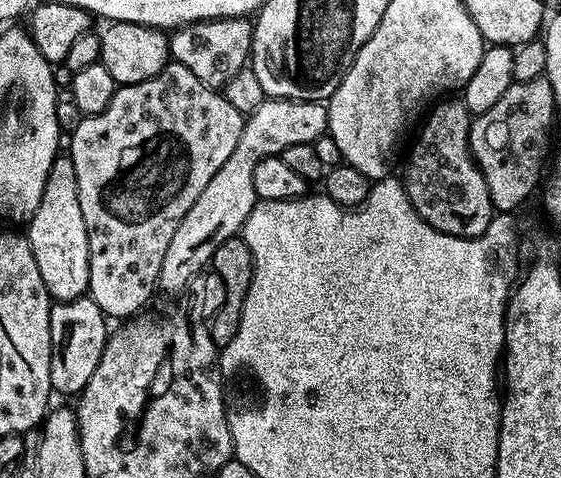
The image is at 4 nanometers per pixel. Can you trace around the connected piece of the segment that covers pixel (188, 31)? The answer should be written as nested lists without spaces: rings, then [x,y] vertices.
[[[220,17],[214,21],[197,21],[193,25],[182,25],[172,30],[169,37],[169,56],[176,64],[187,67],[195,79],[199,79],[208,89],[220,90],[241,69],[250,64],[254,22],[244,17]]]

